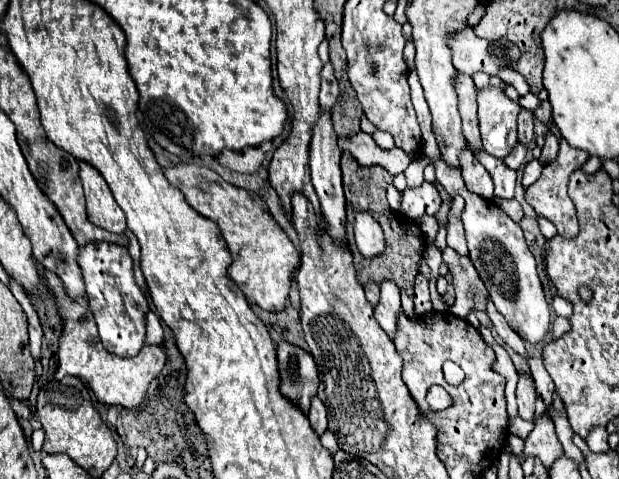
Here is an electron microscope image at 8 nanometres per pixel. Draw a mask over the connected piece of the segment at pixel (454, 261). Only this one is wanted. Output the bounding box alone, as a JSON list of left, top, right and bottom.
[442,248,488,320]

